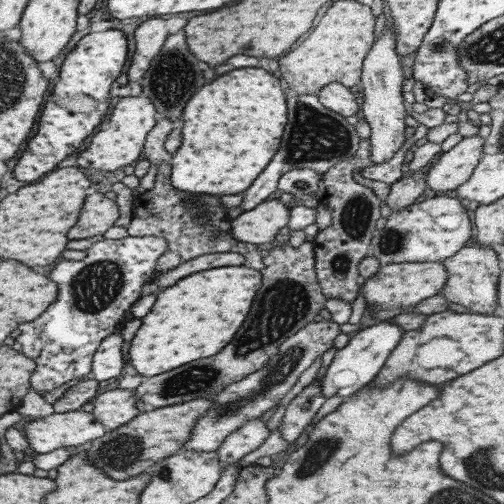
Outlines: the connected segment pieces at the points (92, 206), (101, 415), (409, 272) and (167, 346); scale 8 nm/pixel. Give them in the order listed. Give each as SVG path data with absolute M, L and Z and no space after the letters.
M102 192L95 193L88 198L84 216L80 220L80 228L72 230L72 240L84 240L106 234L110 228L116 227L118 220L120 220L118 202L110 200Z
M110 387L94 400L94 413L110 430L114 430L131 423L141 414L138 408L139 400L141 398L137 390Z
M416 262L388 264L378 269L378 272L366 279L362 292L368 305L374 310L414 306L424 298L430 298L440 293L448 280L449 274L441 262Z
M249 266L212 268L188 276L184 282L162 292L132 342L131 360L139 374L147 379L190 364L192 360L220 354L248 320L264 277L261 270Z

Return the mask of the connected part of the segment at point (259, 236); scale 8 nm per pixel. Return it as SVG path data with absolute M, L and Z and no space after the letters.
M270 200L260 204L250 212L242 213L234 221L235 237L238 240L268 244L278 238L278 234L289 227L292 222L293 210L282 200Z

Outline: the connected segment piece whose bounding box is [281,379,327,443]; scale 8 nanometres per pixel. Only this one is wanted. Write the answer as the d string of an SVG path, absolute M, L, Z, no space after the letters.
M314 380L287 406L287 412L281 425L281 431L291 442L296 442L304 428L312 423L318 409L327 398L323 395L321 381Z

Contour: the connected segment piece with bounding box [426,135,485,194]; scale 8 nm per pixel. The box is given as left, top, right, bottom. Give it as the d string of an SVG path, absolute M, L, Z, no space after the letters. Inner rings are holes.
M480 135L463 137L458 144L440 158L426 174L426 182L438 193L454 193L475 171L483 155L485 138Z

